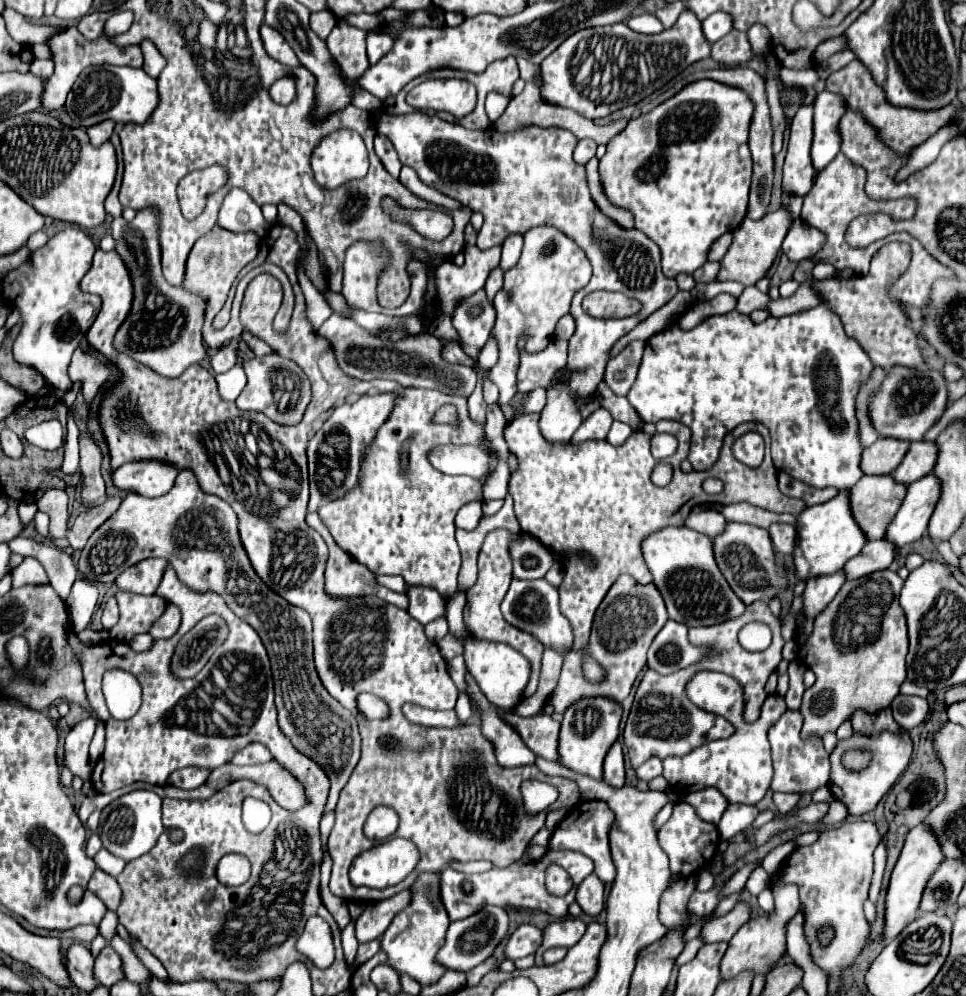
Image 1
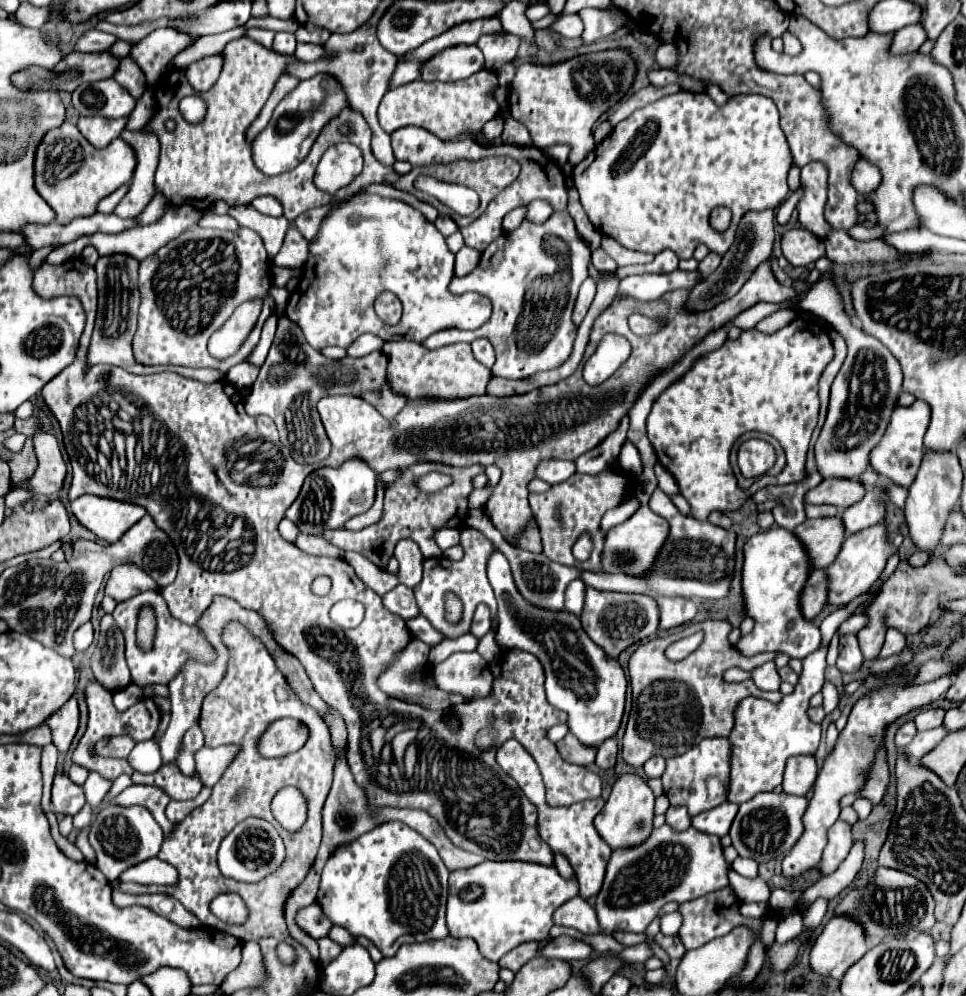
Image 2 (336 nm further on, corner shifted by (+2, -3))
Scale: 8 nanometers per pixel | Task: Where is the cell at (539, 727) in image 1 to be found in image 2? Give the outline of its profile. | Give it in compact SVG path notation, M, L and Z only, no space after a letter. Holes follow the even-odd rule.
M567 733L559 743L557 743L557 751L561 753L563 759L567 759L569 763L575 765L589 765L595 761L595 747L583 747L579 743L579 739L575 739L575 735Z

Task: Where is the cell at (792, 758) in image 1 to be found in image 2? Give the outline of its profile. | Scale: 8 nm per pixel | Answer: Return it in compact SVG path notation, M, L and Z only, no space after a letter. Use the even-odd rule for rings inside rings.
M899 553L891 556L887 565L879 578L874 582L872 587L855 598L847 605L835 609L833 613L829 613L823 623L821 623L821 635L823 635L823 643L817 651L813 651L811 655L807 655L803 659L803 671L799 677L799 683L795 685L795 691L785 695L779 703L769 703L763 699L755 699L755 697L747 697L739 703L737 711L735 711L735 729L731 733L731 785L729 785L729 801L731 803L745 803L751 797L755 797L757 793L763 791L773 791L777 785L781 785L783 781L783 771L785 771L785 763L789 757L795 755L815 755L819 741L821 741L821 725L813 723L807 715L809 709L809 699L821 691L823 679L825 679L825 657L827 657L827 647L835 635L835 631L839 629L839 625L849 619L857 607L866 601L871 595L876 593L900 562Z

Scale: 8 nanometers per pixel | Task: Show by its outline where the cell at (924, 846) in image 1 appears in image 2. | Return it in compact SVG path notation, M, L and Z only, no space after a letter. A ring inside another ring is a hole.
M835 915L811 949L811 969L819 975L841 979L865 953L867 939L859 921L849 915Z

